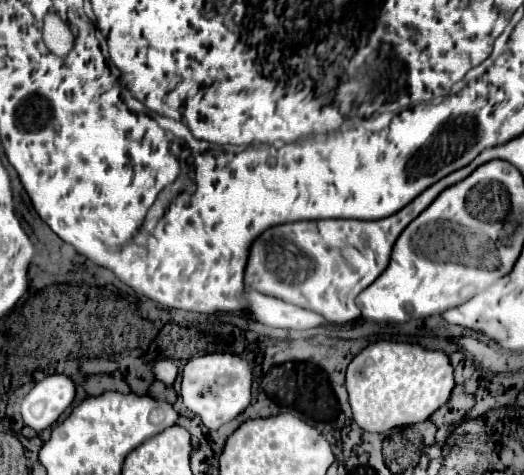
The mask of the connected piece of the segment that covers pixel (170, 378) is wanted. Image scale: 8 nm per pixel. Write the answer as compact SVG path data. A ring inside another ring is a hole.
M164 359L164 361L156 361L154 367L152 367L152 373L154 373L154 379L164 383L166 387L172 387L174 381L176 381L176 375L178 375L178 367L174 361L170 359Z

